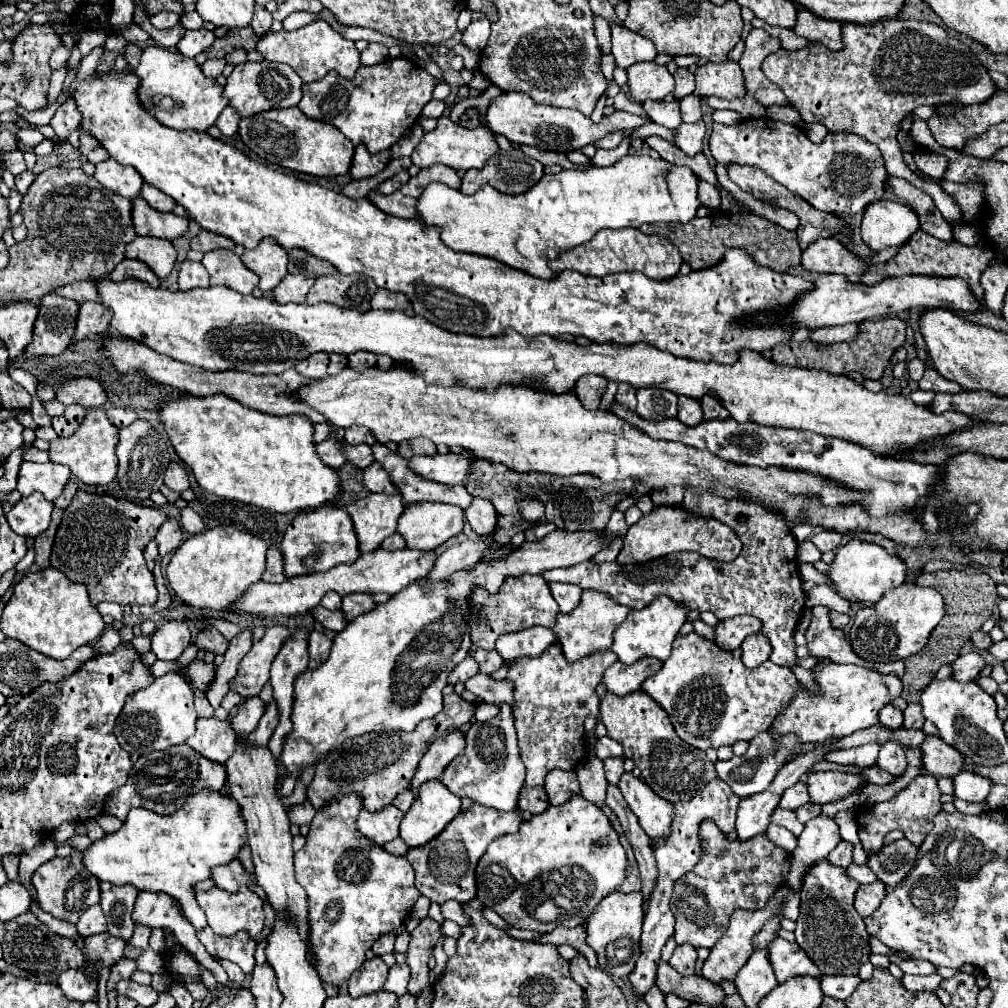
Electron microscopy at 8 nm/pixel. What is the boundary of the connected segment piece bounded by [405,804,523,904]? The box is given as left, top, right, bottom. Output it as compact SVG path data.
M473 804L465 814L459 814L449 822L447 830L441 832L429 844L409 850L405 856L415 870L415 884L423 896L427 896L435 904L443 904L447 900L457 900L467 904L475 898L475 866L483 856L489 842L499 836L515 834L521 826L523 818L519 810L501 812L493 808L485 808L481 804Z

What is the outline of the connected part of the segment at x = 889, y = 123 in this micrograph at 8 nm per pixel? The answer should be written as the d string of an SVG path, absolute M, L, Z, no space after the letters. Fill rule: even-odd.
M893 18L865 26L843 24L843 42L845 48L841 52L831 52L817 42L795 52L777 50L763 62L763 74L783 90L805 124L819 122L829 132L855 132L877 144L891 176L905 178L915 188L927 192L949 224L965 224L961 208L939 184L921 180L907 168L897 134L901 122L921 104L969 106L989 100L997 86L987 68L977 62L967 44L929 22Z

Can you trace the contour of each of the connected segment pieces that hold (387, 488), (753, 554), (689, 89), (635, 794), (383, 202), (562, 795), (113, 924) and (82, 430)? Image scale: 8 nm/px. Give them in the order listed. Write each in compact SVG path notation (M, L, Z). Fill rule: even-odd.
M373 462L367 470L365 470L365 478L363 478L363 486L369 488L371 492L385 492L385 494L399 494L397 486L391 484L389 474L385 472L385 468L381 468L381 464Z
M691 490L685 492L685 500L681 506L687 510L695 510L697 516L715 518L735 530L743 542L741 554L733 562L717 562L693 552L675 552L645 564L631 566L623 566L617 562L583 562L569 568L543 572L543 578L547 582L569 582L581 586L583 590L603 592L619 604L637 610L645 608L659 596L667 596L689 610L709 610L719 620L741 614L757 616L763 622L761 632L771 640L773 646L771 662L779 666L797 664L793 630L803 616L805 592L801 588L801 578L797 572L797 542L791 536L789 526L759 504L747 504L743 500L723 500L711 494L695 496L691 494Z
M679 68L675 74L675 90L673 90L675 98L681 100L681 98L693 94L693 90L695 90L695 76L691 72L687 72L687 68Z
M625 772L619 782L619 790L639 820L645 834L657 842L669 836L669 826L673 820L673 804L659 798L643 780Z
M377 190L369 194L369 200L377 204L383 212L397 216L397 218L417 218L417 200L411 196L403 196L401 192L395 192L391 196L383 196Z
M553 770L547 774L545 780L545 790L549 796L549 802L553 806L557 804L565 804L573 794L579 794L579 782L577 782L577 774L573 770Z
M101 884L101 908L107 918L109 934L119 936L125 942L125 958L137 960L135 948L129 944L135 924L133 924L133 904L137 900L139 890L125 884L125 886L113 886L113 884Z
M89 410L83 418L83 424L75 430L69 438L55 438L49 446L49 454L53 462L69 466L69 470L83 482L83 484L109 484L117 474L117 456L115 446L119 440L119 430L107 420L105 410Z

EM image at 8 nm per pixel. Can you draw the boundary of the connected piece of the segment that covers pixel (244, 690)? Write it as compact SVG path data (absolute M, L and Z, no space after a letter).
M285 626L267 628L263 640L255 642L253 648L243 656L237 676L233 678L231 690L239 692L243 698L259 696L261 688L269 680L271 662L287 638L289 638L289 630Z

